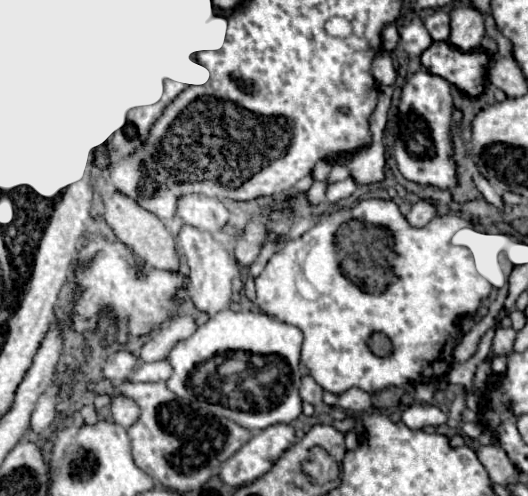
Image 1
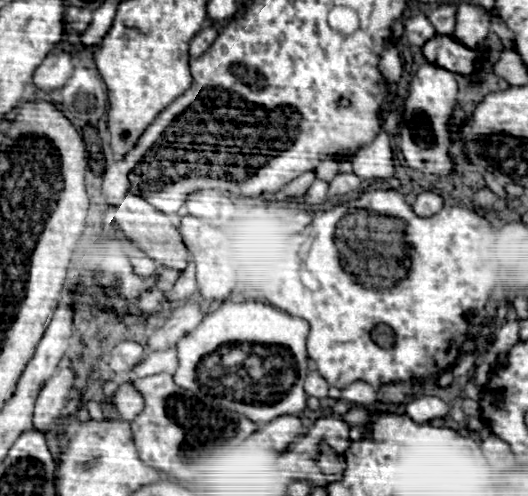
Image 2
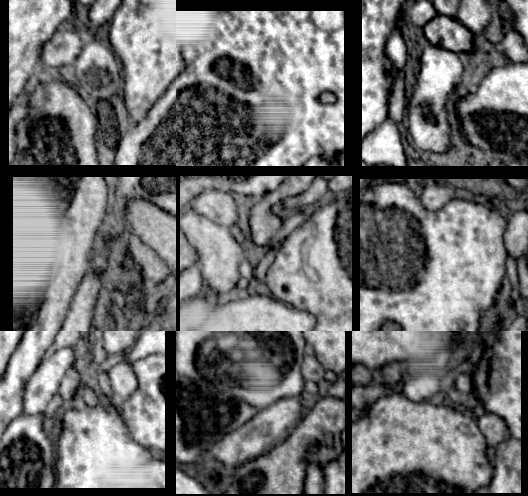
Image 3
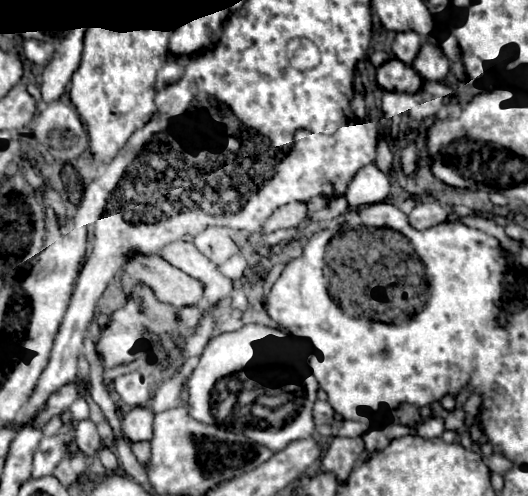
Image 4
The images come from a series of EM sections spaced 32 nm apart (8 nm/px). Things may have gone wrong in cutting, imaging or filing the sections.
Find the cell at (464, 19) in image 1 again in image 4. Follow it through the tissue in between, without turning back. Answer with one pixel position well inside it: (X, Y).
(433, 64)

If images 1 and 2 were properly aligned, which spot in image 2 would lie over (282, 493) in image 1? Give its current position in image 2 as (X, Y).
(287, 485)

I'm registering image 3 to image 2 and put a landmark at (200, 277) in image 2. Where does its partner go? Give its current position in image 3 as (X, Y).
(204, 275)

